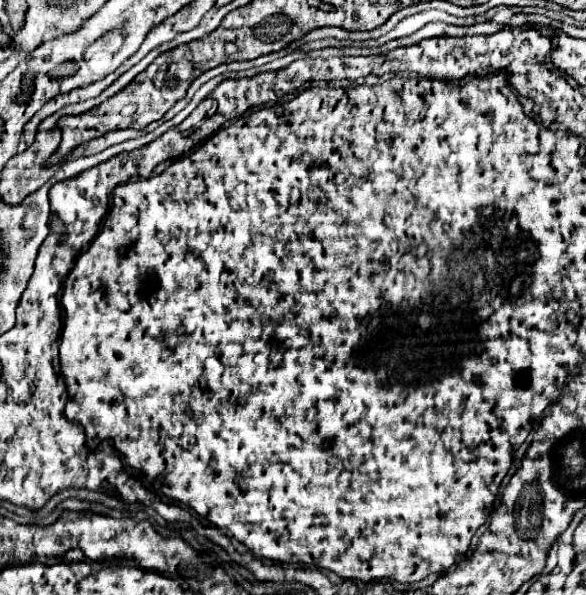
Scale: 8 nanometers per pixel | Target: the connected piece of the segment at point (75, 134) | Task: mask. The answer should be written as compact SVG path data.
M121 90L121 92L115 94L113 98L105 100L103 104L99 104L99 106L95 106L95 108L91 108L91 110L79 114L79 116L65 116L65 118L61 118L61 122L59 122L57 126L59 126L61 132L63 132L63 140L61 140L61 144L59 144L59 148L57 148L57 154L53 154L53 158L49 158L49 164L61 162L77 144L83 144L83 142L87 142L87 140L93 140L93 138L97 138L97 136L103 136L103 134L109 132L109 130L119 130L119 128L143 130L147 124L151 124L151 122L163 118L161 114L157 114L157 116L137 116L137 114L123 116L123 108L125 108L125 104L127 104L125 94L127 94L127 92Z

